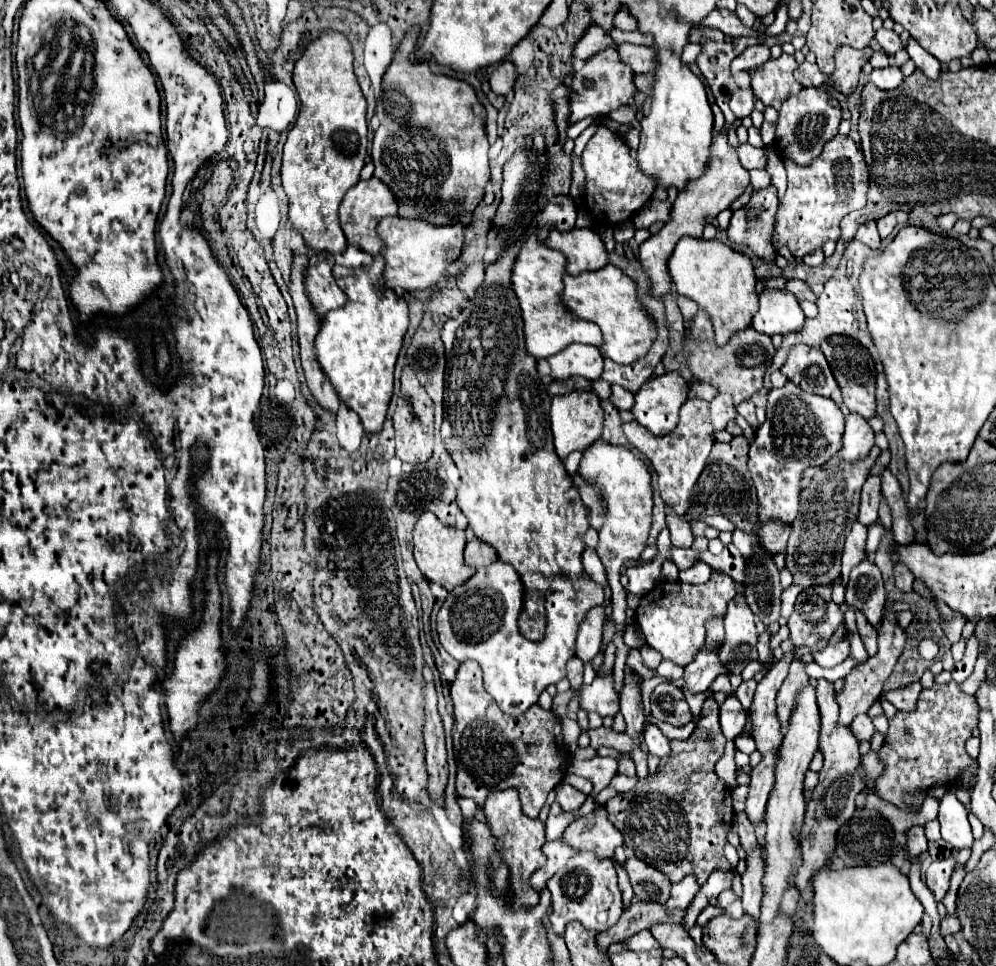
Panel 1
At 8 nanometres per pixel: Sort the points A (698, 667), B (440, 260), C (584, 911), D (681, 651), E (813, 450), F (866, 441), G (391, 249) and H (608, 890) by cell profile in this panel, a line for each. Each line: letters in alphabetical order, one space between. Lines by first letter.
A
B G
C H
D
E
F

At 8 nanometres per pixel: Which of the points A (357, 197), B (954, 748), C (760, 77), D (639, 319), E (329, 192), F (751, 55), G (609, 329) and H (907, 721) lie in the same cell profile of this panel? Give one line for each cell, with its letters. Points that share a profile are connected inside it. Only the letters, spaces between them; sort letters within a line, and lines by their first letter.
A
B H
C
D G
E
F

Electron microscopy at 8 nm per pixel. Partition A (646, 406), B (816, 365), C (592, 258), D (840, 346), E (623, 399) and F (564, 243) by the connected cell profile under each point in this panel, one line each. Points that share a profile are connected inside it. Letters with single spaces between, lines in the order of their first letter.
A
B
C F
D
E

